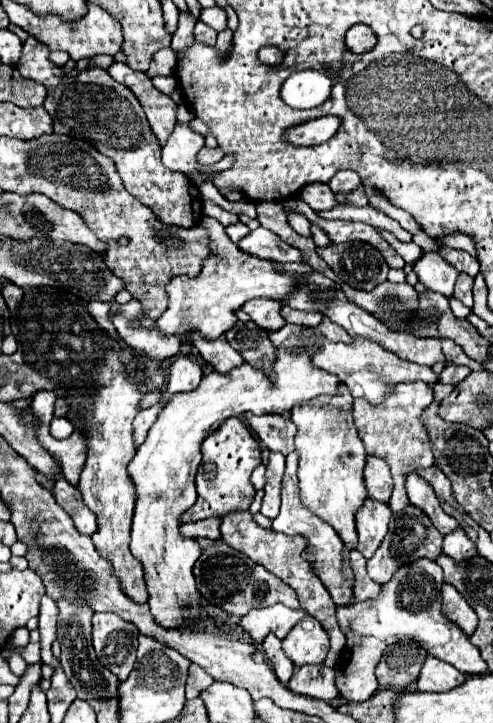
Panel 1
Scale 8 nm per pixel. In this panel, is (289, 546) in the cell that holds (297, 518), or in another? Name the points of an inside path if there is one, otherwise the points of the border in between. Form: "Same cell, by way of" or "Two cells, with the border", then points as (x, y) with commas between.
Two cells, with the border (272, 528), (280, 533), (300, 534), (308, 540), (307, 551), (303, 556), (311, 563), (314, 573), (320, 578), (325, 588)

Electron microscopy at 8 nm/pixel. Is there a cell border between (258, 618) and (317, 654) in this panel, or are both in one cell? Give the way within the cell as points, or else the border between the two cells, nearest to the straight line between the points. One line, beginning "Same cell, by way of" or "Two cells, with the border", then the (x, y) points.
Two cells, with the border (281, 640), (284, 640), (286, 638), (286, 635), (288, 635), (288, 633), (296, 626), (296, 623), (299, 623), (307, 614)

